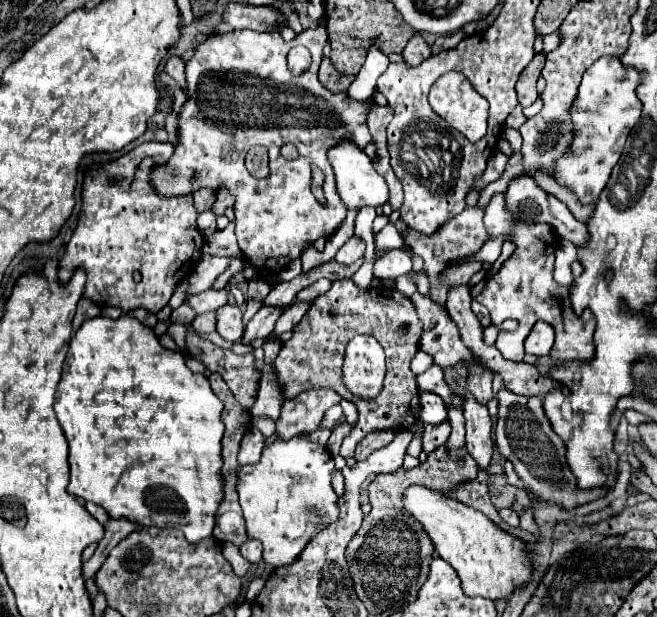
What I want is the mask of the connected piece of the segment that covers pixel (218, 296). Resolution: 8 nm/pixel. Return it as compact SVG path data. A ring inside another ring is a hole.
M204 290L200 294L194 294L188 298L188 306L192 306L196 310L196 314L204 314L210 310L216 310L220 306L224 306L228 300L228 294L224 290Z

